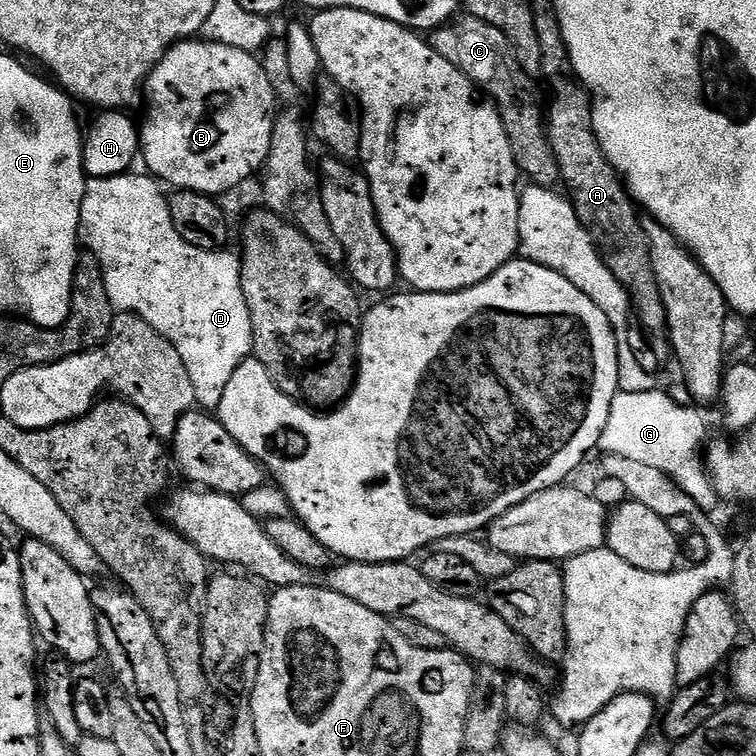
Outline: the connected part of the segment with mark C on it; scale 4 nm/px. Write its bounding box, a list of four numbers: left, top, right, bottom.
[430,14,561,189]

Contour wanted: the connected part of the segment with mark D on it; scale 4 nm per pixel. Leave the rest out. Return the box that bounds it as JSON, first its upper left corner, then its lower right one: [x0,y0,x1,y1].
[80,174,252,410]

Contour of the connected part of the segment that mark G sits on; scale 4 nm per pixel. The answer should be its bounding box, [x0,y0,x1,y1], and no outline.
[598,390,718,513]

